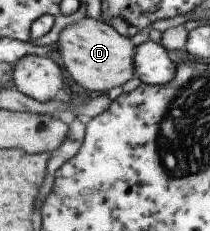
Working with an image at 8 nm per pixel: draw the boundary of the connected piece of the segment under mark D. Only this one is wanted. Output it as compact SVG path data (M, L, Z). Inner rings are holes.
M84 16L73 24L63 27L58 34L57 54L72 79L94 93L105 93L112 87L124 85L133 77L133 45L127 36L119 35L111 26Z

